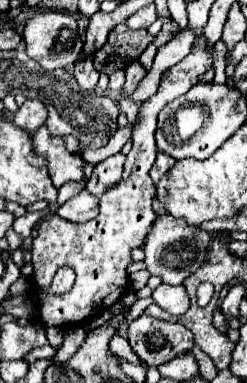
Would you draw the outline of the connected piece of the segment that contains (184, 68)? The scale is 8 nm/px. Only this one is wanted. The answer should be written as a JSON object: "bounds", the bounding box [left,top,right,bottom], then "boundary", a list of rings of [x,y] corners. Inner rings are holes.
{"bounds":[30,39,212,327],"boundary":[[[200,39],[194,41],[192,53],[178,63],[178,77],[166,73],[160,81],[158,91],[140,105],[138,125],[132,135],[132,151],[126,155],[124,173],[116,187],[106,191],[100,197],[100,213],[88,223],[70,223],[58,215],[50,215],[38,229],[38,237],[32,239],[32,289],[30,295],[36,297],[52,283],[60,265],[70,265],[76,271],[76,283],[68,293],[62,295],[44,295],[38,303],[38,321],[44,327],[74,327],[82,325],[86,319],[96,315],[102,309],[112,307],[128,285],[128,267],[132,263],[132,249],[144,247],[156,213],[152,211],[152,199],[156,195],[156,185],[150,179],[150,167],[156,161],[158,147],[154,141],[156,117],[166,103],[184,95],[194,83],[200,81],[200,75],[212,65],[212,47],[202,47]]]}

